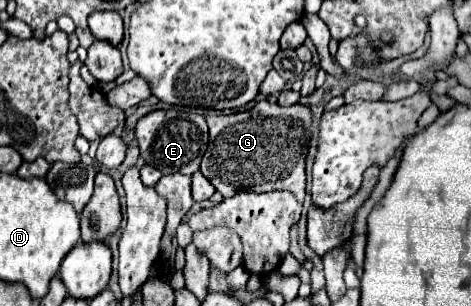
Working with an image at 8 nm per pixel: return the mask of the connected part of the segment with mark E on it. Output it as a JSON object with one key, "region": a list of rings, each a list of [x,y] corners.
{"region":[[[169,108],[169,110],[153,110],[139,118],[135,126],[135,136],[139,142],[141,158],[145,164],[151,164],[153,168],[159,168],[161,174],[195,174],[199,170],[203,152],[207,150],[209,142],[209,128],[205,122],[205,116],[195,110],[181,110],[181,108]]]}

